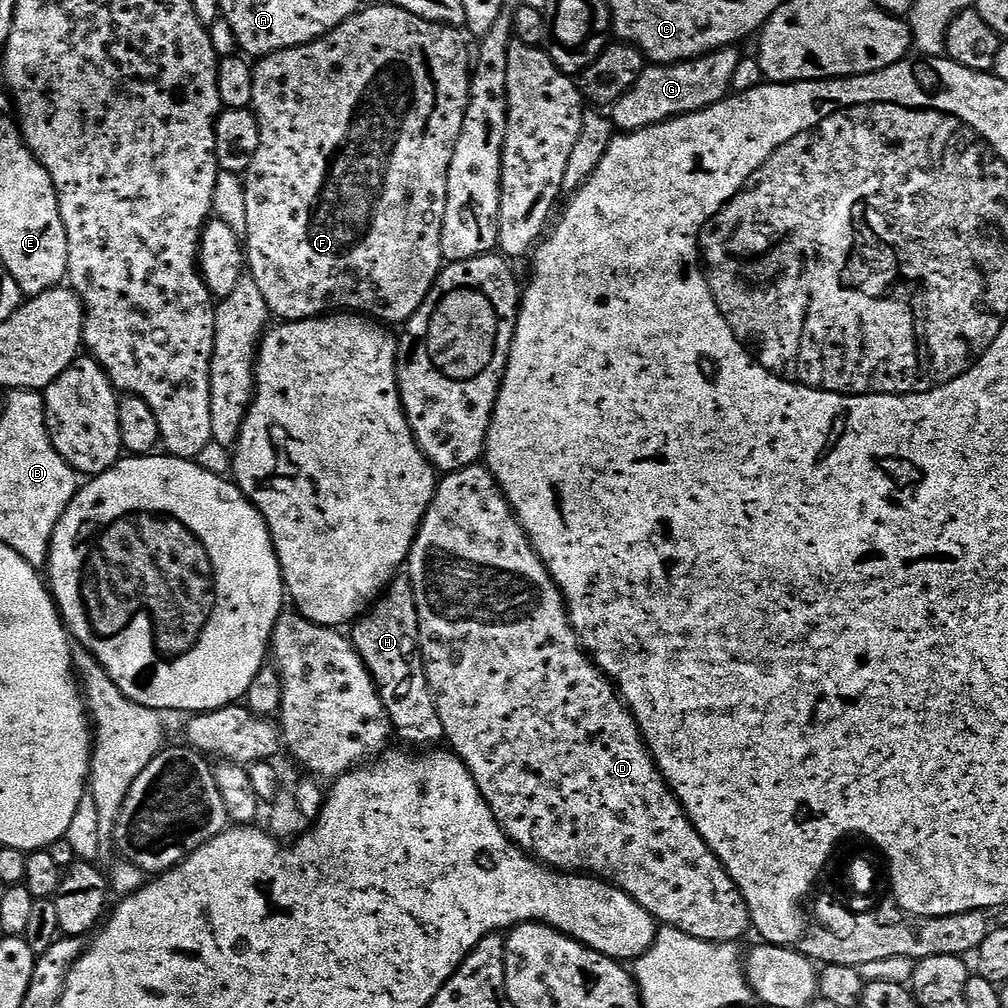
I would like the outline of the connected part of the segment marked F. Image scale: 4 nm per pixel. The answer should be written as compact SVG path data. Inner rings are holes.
M390 2L373 8L361 7L346 22L322 38L297 48L272 52L255 61L254 98L251 111L260 121L260 145L254 162L243 173L246 190L246 272L262 290L269 313L277 321L315 320L325 314L363 314L385 325L403 325L422 306L430 294L446 261L442 254L442 222L446 218L446 194L450 158L462 134L462 122L468 109L470 48L455 28L418 18Z

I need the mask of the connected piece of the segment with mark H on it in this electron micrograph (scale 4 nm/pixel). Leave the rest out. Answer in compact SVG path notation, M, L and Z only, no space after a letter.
M400 574L384 589L382 599L373 603L372 607L351 625L350 639L356 647L356 652L372 675L376 683L378 694L382 698L382 706L388 715L388 723L405 740L408 745L416 750L424 750L429 746L436 746L439 740L445 739L442 718L438 718L436 703L424 673L424 655L420 653L420 615L418 602L414 598L414 586L407 575Z

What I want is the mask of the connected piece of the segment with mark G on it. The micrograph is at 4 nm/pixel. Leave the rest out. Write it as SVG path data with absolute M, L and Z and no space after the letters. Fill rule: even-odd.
M739 47L720 48L699 56L697 60L685 60L678 64L652 64L634 82L634 86L610 108L610 119L621 133L636 132L655 124L667 124L678 116L701 112L714 106L732 92L732 79L742 59Z

